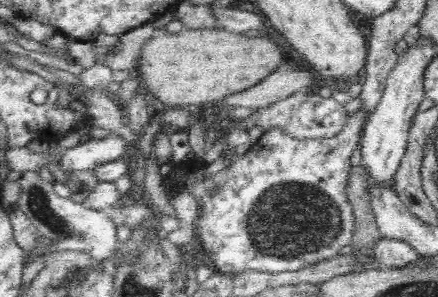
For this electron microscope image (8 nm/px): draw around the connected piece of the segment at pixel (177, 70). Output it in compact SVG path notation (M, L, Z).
M198 28L183 30L178 33L157 32L156 35L144 43L137 74L140 76L141 87L164 104L176 107L196 105L211 106L227 95L244 91L265 80L270 73L274 73L285 62L284 53L278 43L270 37L246 37L243 32L231 32L224 28Z

